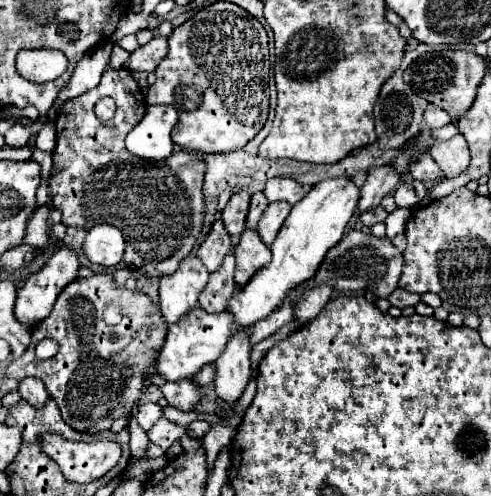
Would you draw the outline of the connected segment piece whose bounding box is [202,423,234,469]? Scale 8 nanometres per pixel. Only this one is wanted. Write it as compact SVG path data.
M214 423L212 429L202 437L202 447L206 451L207 465L212 469L214 467L214 461L218 457L218 451L222 447L226 447L234 437L234 429L222 425L222 423Z

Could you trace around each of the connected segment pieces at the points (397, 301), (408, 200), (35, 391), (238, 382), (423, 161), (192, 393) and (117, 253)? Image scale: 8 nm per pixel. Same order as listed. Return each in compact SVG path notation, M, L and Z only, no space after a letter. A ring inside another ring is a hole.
M398 287L396 291L392 291L392 295L388 295L388 301L390 301L390 305L402 309L402 307L408 307L408 305L416 305L420 301L420 295L408 293L408 291Z
M402 183L394 191L394 201L396 201L396 207L408 207L408 209L412 209L414 205L418 205L420 199L414 195L414 189L412 189L410 183Z
M26 377L18 385L18 393L24 401L28 401L32 407L44 407L44 403L50 399L44 383L34 377Z
M250 329L236 331L228 341L226 351L216 359L216 393L228 403L240 399L252 375L250 347Z
M422 155L412 167L410 167L410 175L422 183L426 181L440 181L444 179L440 167L436 165L436 161L430 155Z
M182 379L182 381L166 381L162 387L162 393L166 401L180 409L180 411L192 411L194 405L200 401L200 387L192 379Z
M96 225L84 239L84 253L92 263L116 267L122 261L124 237L118 227Z

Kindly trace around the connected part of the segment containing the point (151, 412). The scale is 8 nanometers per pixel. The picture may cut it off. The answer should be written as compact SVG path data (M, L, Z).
M144 403L136 413L136 421L144 431L148 431L160 417L162 417L162 407L158 403Z

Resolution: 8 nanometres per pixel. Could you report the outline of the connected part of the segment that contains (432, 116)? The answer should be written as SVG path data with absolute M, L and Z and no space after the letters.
M428 105L424 111L424 123L426 123L428 131L434 131L434 129L440 129L440 127L452 123L452 119L444 109L440 109L436 105Z

